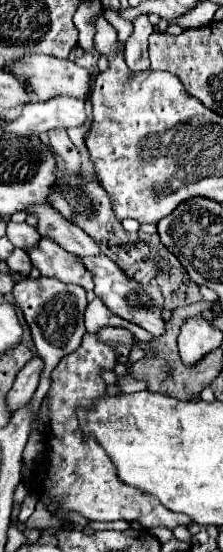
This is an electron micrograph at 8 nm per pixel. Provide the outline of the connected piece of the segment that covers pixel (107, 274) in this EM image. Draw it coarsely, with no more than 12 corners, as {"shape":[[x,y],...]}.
{"shape":[[106,255],[80,259],[114,315],[164,335],[158,287],[126,277]]}

